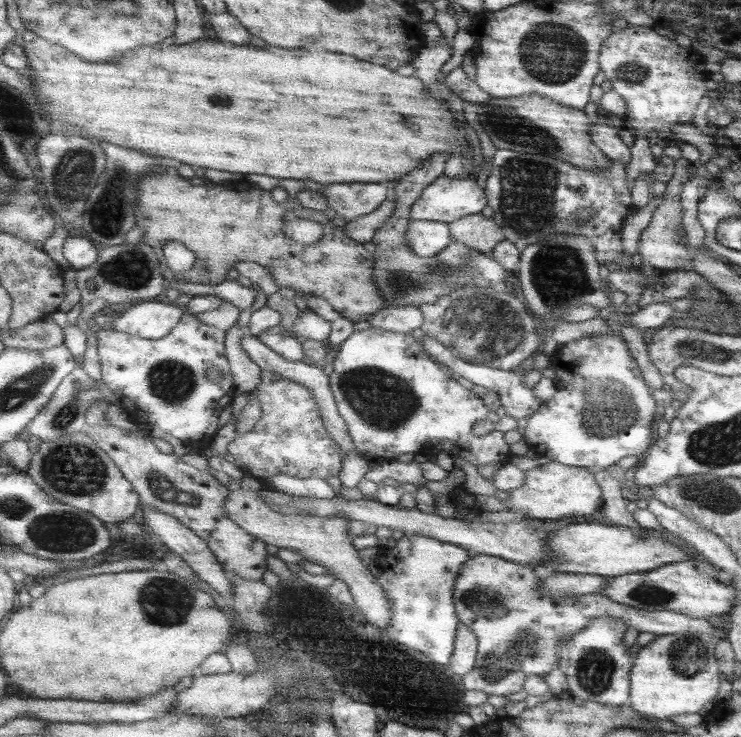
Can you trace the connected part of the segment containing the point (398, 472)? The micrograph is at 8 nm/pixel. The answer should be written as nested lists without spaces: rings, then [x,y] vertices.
[[[385,460],[381,462],[379,466],[375,466],[369,474],[367,474],[367,480],[375,482],[375,484],[383,484],[385,478],[393,478],[395,482],[399,484],[425,484],[429,482],[425,478],[425,472],[423,472],[423,464],[421,462],[397,462],[397,460]]]

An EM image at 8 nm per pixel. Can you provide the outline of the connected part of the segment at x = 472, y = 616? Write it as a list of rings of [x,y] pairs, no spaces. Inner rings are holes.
[[[475,556],[463,568],[455,588],[457,616],[479,636],[479,658],[471,674],[467,674],[465,690],[481,690],[487,696],[507,696],[525,690],[525,680],[533,674],[545,676],[559,666],[559,644],[565,638],[577,636],[601,616],[625,620],[631,628],[653,632],[657,636],[709,634],[723,640],[725,628],[711,626],[707,618],[693,618],[683,612],[645,612],[627,604],[613,602],[601,594],[579,598],[543,598],[541,582],[535,568],[515,564],[497,556]]]

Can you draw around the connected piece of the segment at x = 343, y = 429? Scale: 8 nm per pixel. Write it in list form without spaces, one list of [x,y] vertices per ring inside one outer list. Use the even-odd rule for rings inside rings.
[[[245,336],[243,338],[243,348],[247,350],[247,354],[249,354],[249,358],[251,360],[255,360],[263,370],[273,370],[273,372],[277,372],[279,376],[283,376],[285,380],[291,380],[291,382],[301,382],[303,386],[307,386],[309,390],[311,390],[311,394],[317,398],[317,404],[319,404],[319,408],[321,408],[321,412],[323,412],[323,418],[325,418],[325,426],[327,426],[327,430],[329,430],[329,434],[333,436],[333,442],[337,442],[337,446],[341,446],[341,452],[343,452],[343,458],[345,456],[351,456],[353,452],[355,454],[359,454],[359,450],[355,448],[355,442],[353,442],[353,438],[351,438],[351,434],[349,434],[349,428],[347,428],[347,424],[345,424],[345,420],[339,416],[339,408],[337,408],[337,404],[335,404],[335,396],[333,396],[333,388],[331,388],[331,376],[329,374],[325,374],[325,370],[323,370],[323,366],[317,366],[317,364],[311,364],[311,362],[307,362],[307,360],[301,360],[301,362],[291,362],[291,360],[287,360],[287,358],[283,358],[279,352],[275,352],[273,348],[269,348],[259,336]]]

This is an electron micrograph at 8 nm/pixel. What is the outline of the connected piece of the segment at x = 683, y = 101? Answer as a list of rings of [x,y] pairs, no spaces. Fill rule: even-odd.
[[[627,26],[613,32],[609,36],[603,52],[601,52],[601,70],[605,72],[607,80],[613,82],[613,90],[619,92],[627,104],[629,104],[629,120],[631,126],[637,130],[637,144],[633,146],[633,160],[629,162],[629,188],[635,188],[635,180],[639,180],[643,174],[649,174],[657,168],[655,156],[651,152],[651,138],[657,130],[669,130],[677,124],[693,124],[693,116],[697,108],[701,108],[701,100],[713,98],[715,90],[709,90],[709,64],[705,64],[705,56],[697,54],[691,46],[685,48],[677,44],[675,40],[669,40],[661,36],[655,28],[639,28],[639,26]]]

